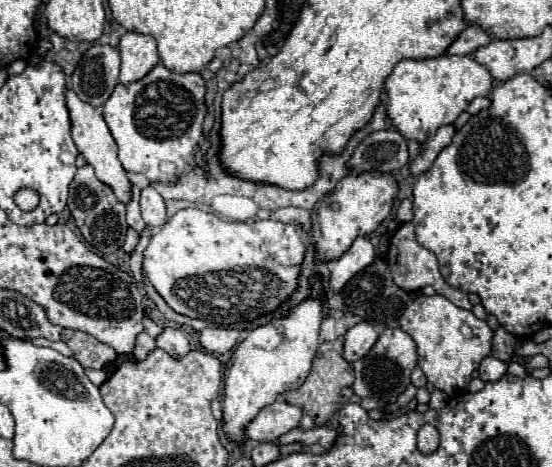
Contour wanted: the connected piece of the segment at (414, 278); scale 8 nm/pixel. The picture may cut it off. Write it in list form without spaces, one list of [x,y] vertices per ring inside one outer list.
[[[403,223],[397,233],[393,235],[391,239],[391,245],[389,245],[389,255],[391,255],[391,261],[389,263],[389,269],[391,269],[391,275],[393,275],[393,281],[403,289],[403,291],[421,291],[423,287],[431,285],[435,287],[435,291],[443,297],[447,297],[451,303],[455,303],[457,307],[461,309],[473,309],[473,305],[469,303],[469,297],[465,291],[461,289],[455,289],[455,287],[449,287],[449,283],[443,279],[443,275],[439,273],[439,265],[437,265],[437,257],[425,249],[423,245],[417,243],[415,239],[415,225],[413,223]]]

